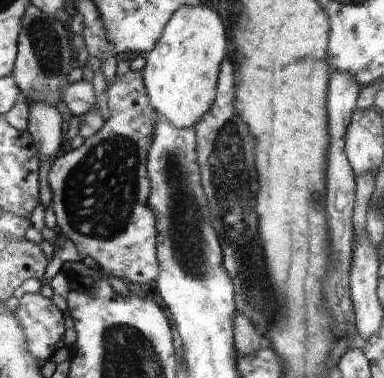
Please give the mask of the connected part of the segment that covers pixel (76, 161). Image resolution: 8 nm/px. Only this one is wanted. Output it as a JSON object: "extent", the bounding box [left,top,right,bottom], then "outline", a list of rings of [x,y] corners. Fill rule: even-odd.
{"extent":[47,70,161,286],"outline":[[[128,70],[108,83],[108,109],[110,115],[102,127],[83,140],[79,148],[72,148],[65,155],[55,157],[47,173],[57,219],[57,230],[76,246],[80,258],[92,257],[97,267],[121,279],[128,279],[141,286],[154,281],[161,270],[157,258],[157,229],[155,215],[149,203],[151,181],[146,175],[146,153],[154,137],[155,126],[160,115],[150,105],[142,73]]]}

